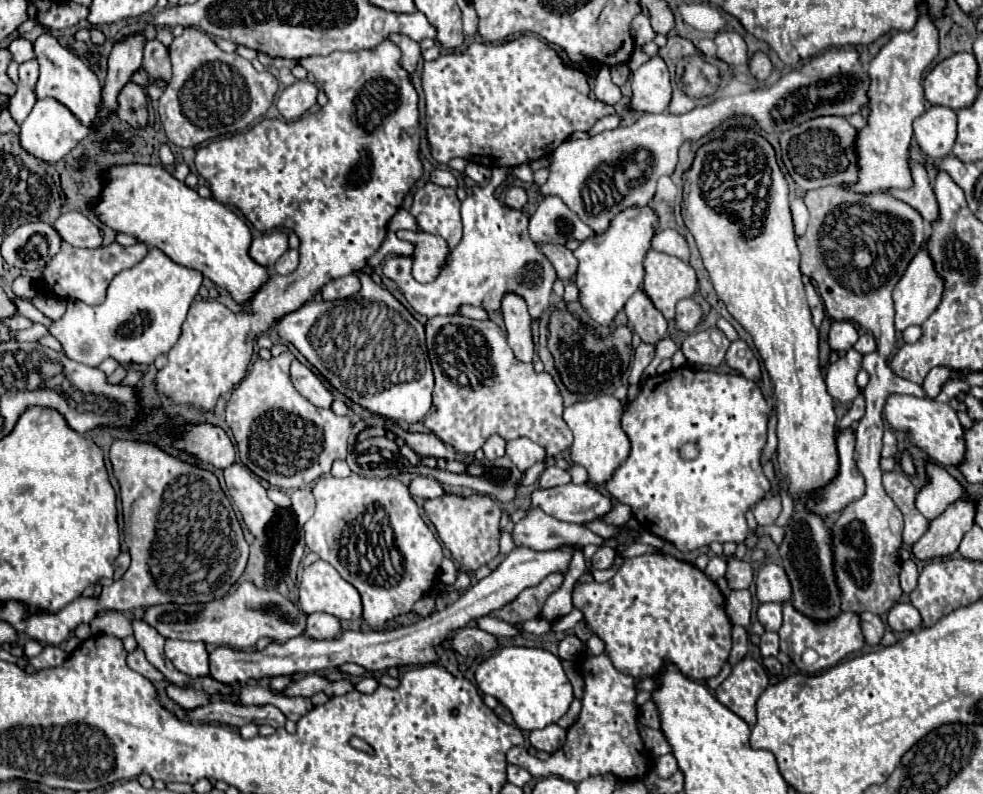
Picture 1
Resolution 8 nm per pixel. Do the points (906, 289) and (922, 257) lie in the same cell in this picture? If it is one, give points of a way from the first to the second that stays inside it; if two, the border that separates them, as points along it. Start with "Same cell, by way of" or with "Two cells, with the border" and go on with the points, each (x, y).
Same cell, by way of (911, 273)

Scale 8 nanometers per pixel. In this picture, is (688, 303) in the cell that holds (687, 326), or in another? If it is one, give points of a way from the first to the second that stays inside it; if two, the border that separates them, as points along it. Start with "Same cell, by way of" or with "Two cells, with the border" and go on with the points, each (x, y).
Same cell, by way of (695, 314)

